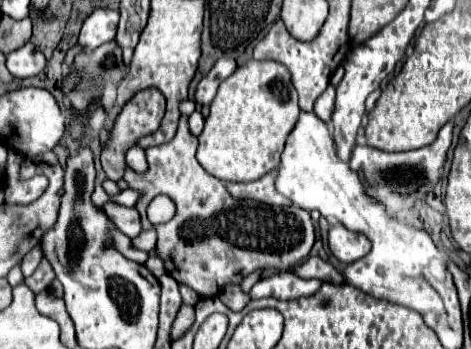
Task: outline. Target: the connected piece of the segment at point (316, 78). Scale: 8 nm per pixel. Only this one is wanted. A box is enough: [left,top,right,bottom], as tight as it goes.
[253,17,349,111]

